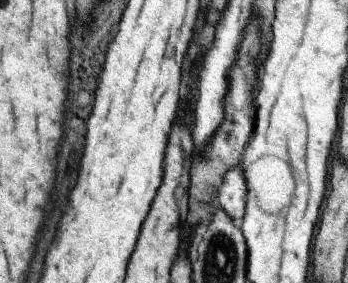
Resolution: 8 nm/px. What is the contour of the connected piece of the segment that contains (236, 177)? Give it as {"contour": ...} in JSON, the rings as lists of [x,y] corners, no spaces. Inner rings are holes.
{"contour":[[[236,166],[227,170],[218,187],[216,200],[221,209],[236,223],[244,214],[246,191],[241,168]]]}

